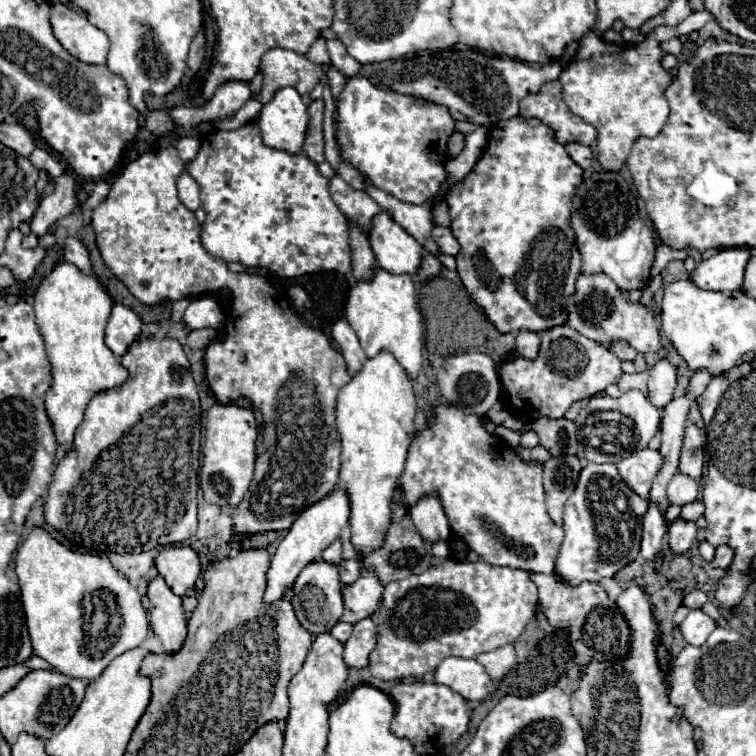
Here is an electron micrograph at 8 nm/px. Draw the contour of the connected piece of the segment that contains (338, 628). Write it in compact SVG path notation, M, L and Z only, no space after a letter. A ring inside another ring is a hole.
M338 622L332 630L330 630L330 634L336 638L336 640L340 640L340 642L346 642L348 638L350 638L350 634L352 634L352 624L346 624L346 622Z

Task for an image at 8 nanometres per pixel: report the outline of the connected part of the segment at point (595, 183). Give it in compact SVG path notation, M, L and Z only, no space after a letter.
M594 172L572 198L572 230L582 256L582 274L606 274L620 290L646 290L654 264L654 234L644 224L628 182L618 172Z

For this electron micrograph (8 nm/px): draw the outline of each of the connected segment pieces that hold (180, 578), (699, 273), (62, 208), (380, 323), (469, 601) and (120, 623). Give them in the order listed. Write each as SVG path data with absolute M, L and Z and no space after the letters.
M164 546L154 558L154 566L168 588L178 596L184 596L194 588L194 582L202 572L198 554L190 546Z
M724 248L714 256L704 258L690 272L690 282L702 290L740 290L746 260L750 252L746 248Z
M64 174L56 182L56 190L50 196L44 196L42 202L36 208L36 214L30 220L30 232L22 238L24 248L36 248L38 238L52 228L52 224L66 214L70 214L76 206L76 194L74 194L74 178Z
M376 270L374 280L356 282L350 288L346 304L346 320L356 332L368 358L378 352L388 350L406 374L414 380L422 368L422 316L416 308L416 288L408 274L390 274L386 270Z
M444 560L438 566L430 566L422 574L386 584L382 606L372 616L378 628L378 640L376 650L372 650L370 654L368 668L374 678L396 682L410 676L420 678L422 674L432 672L448 656L476 658L482 652L490 652L504 644L514 642L524 632L528 622L534 618L536 606L538 590L524 570L488 566L484 560L478 562Z
M34 528L16 554L16 576L22 590L24 614L28 612L28 632L32 648L52 668L66 676L80 680L96 680L112 658L140 646L148 634L146 610L142 608L138 590L116 572L116 568L106 556L74 552L56 542L42 528Z

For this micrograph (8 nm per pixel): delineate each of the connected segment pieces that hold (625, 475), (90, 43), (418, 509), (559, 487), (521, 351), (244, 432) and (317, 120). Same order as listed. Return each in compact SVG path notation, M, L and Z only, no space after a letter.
M644 448L634 452L632 456L624 458L618 462L618 472L622 476L622 480L640 496L640 498L648 498L650 494L650 486L652 480L658 472L662 464L662 456L656 450Z
M58 2L52 6L50 24L56 40L74 58L90 64L106 64L108 56L108 36L92 26L86 16Z
M436 492L426 494L420 498L412 508L410 508L412 520L416 524L416 530L424 540L438 542L438 540L448 540L450 536L450 526L448 518L444 514L444 506L440 502L440 496Z
M578 456L550 458L544 464L544 490L546 490L546 506L554 524L562 524L564 502L576 490L576 482L580 476L582 464Z
M526 330L518 332L515 341L515 351L518 356L526 360L534 360L538 356L538 348L540 348L540 334Z
M214 404L208 410L206 440L204 440L204 462L200 470L200 488L206 502L218 506L238 506L244 492L248 490L254 474L254 444L258 438L258 424L250 408L236 404Z
M314 100L308 106L310 122L308 122L308 134L302 146L302 152L314 162L322 164L324 162L324 138L322 138L322 112L324 112L324 102Z

